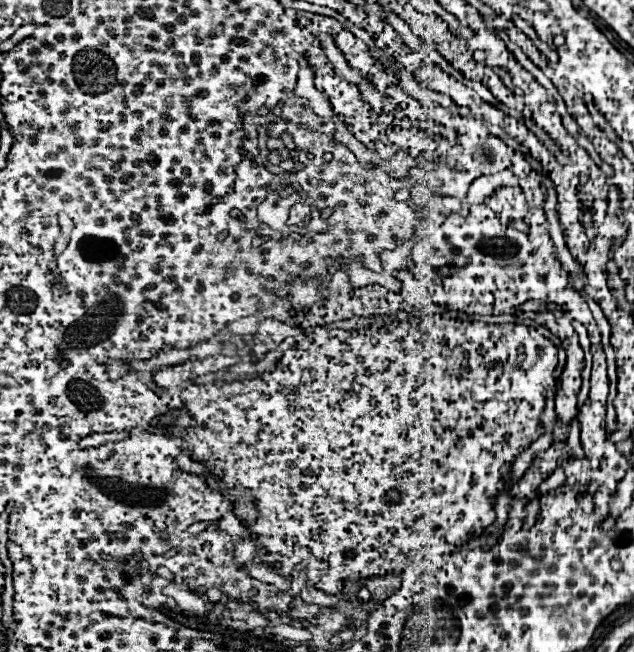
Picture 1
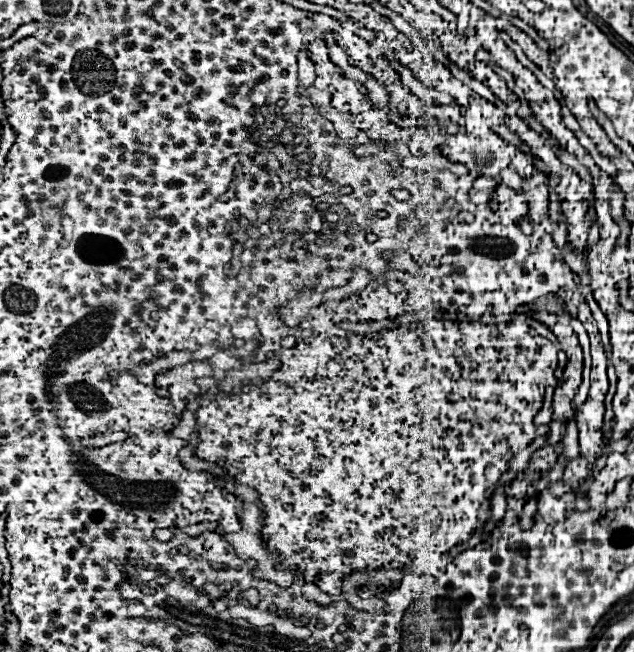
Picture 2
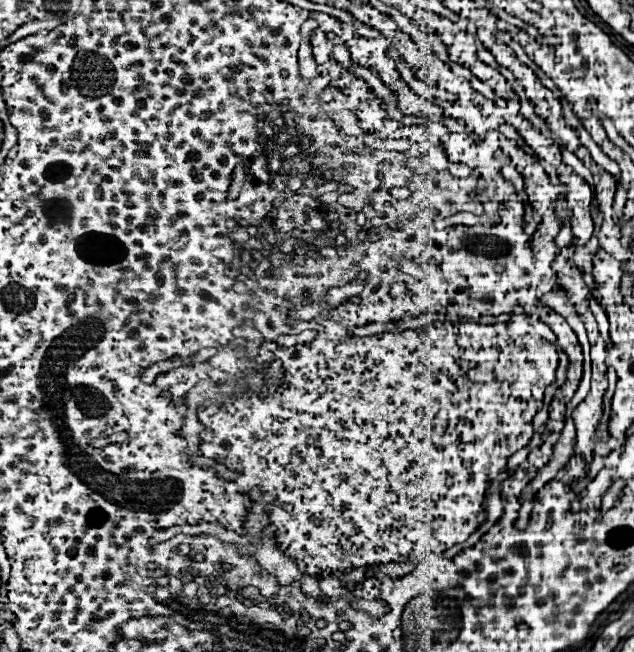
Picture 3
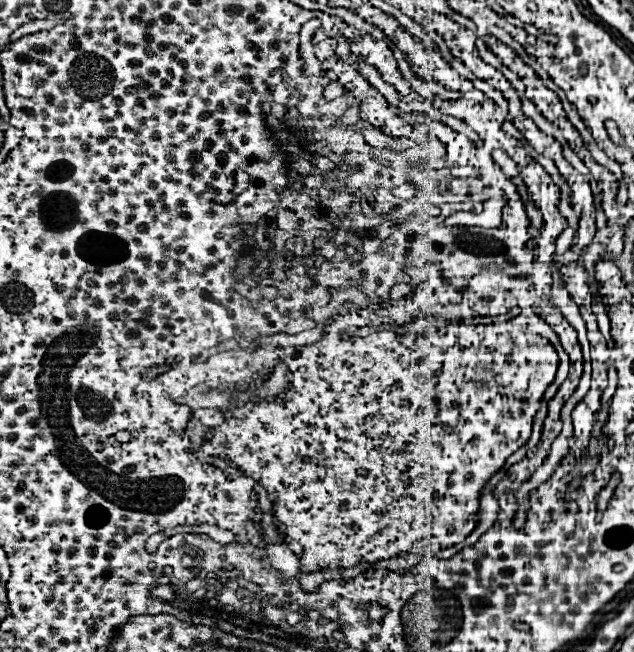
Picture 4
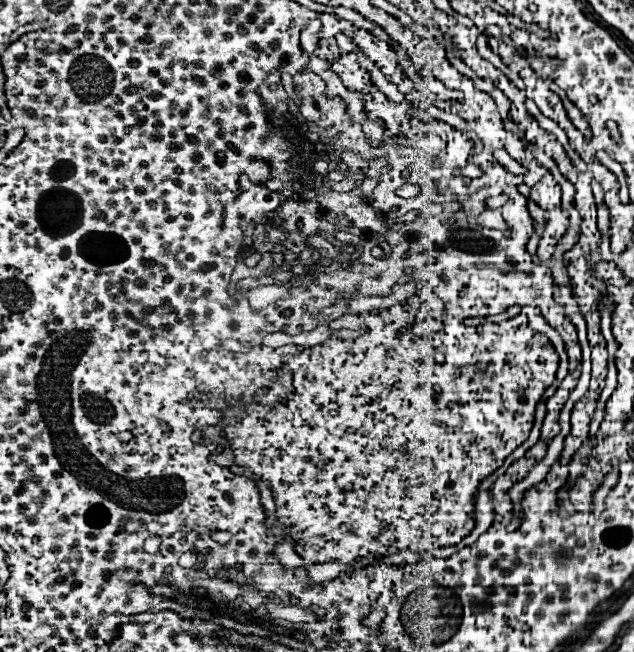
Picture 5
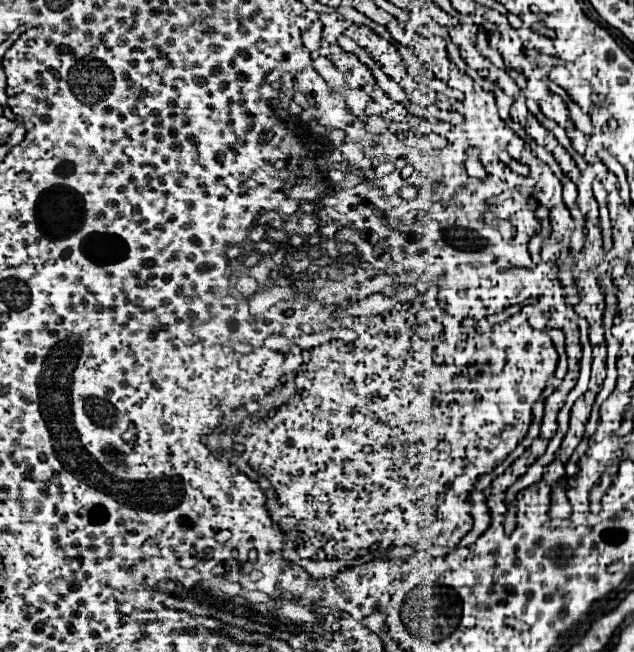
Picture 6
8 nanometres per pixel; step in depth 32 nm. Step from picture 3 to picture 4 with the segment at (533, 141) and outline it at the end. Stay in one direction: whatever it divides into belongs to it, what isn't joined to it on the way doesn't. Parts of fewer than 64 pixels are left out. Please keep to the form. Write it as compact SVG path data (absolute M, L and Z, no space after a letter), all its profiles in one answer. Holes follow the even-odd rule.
M521 110L521 132L523 138L527 141L527 143L532 146L534 149L541 149L550 144L554 138L551 136L547 136L538 127L535 123L527 118L522 110Z

